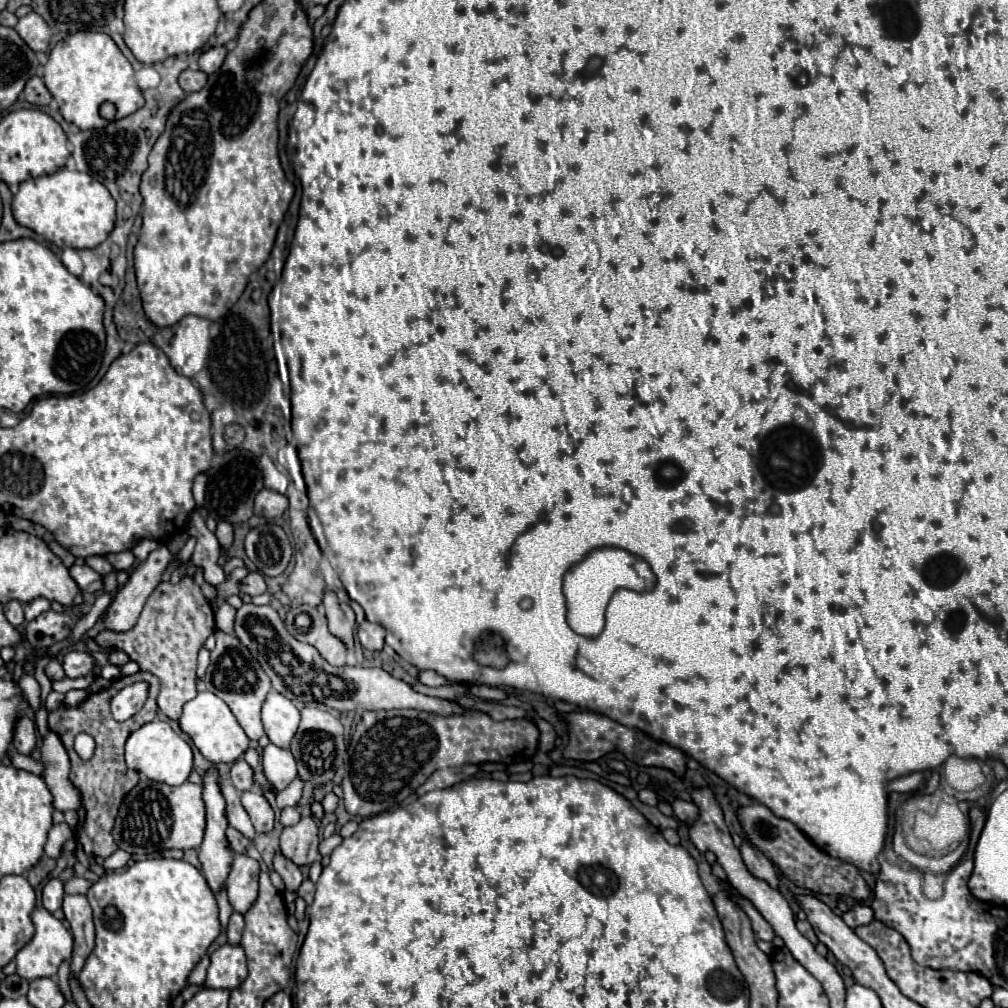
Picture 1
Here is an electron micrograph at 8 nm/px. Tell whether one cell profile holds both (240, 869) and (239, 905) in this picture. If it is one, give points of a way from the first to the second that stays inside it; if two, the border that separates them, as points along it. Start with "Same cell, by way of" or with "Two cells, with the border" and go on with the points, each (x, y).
Same cell, by way of (237, 890)

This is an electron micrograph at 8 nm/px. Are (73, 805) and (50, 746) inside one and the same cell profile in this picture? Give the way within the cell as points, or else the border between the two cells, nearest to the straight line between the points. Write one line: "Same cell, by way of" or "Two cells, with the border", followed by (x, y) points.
Same cell, by way of (54, 776)

